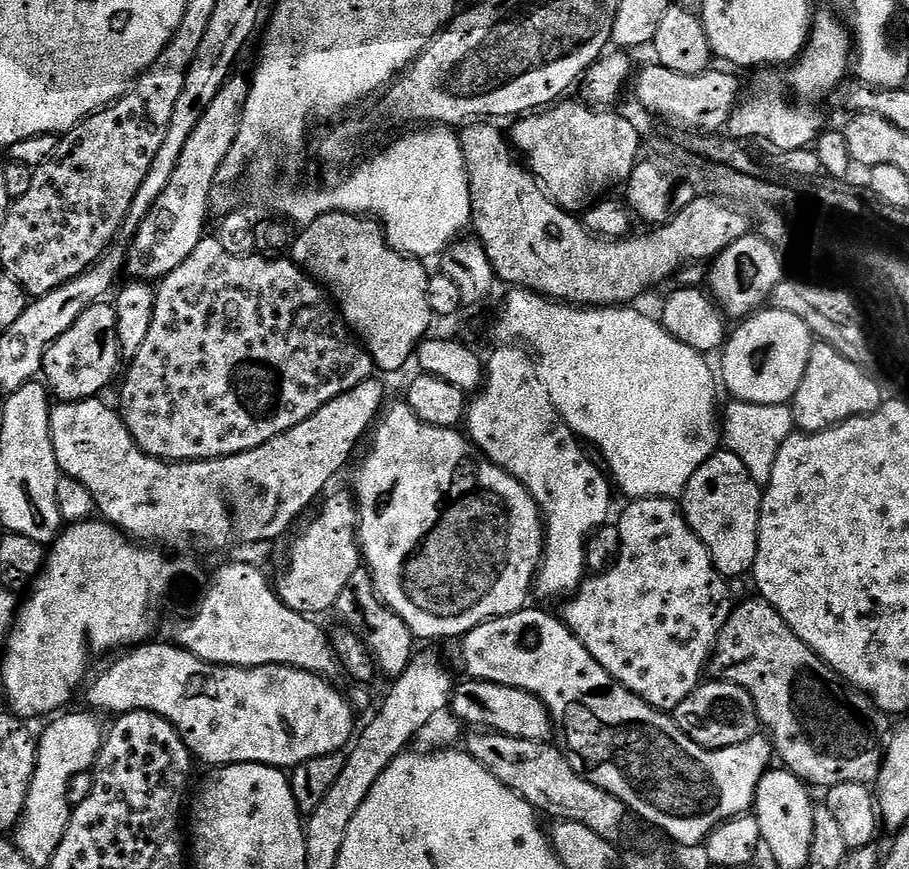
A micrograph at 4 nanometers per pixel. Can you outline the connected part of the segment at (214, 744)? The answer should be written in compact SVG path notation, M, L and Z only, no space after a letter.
M145 642L129 649L117 655L113 664L106 665L97 674L96 681L87 685L87 707L92 710L101 708L111 714L152 712L176 728L176 733L199 763L201 760L211 766L265 764L271 768L291 770L310 758L343 753L353 743L358 728L352 717L353 705L345 696L343 698L335 692L325 677L281 664L227 668L225 664L206 662L175 643L156 643Z

